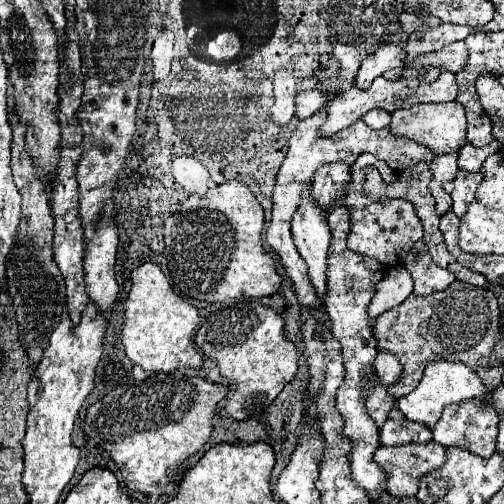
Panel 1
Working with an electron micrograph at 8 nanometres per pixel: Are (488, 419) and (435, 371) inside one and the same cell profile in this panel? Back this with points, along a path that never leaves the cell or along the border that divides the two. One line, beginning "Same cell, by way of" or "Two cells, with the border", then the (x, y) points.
Two cells, with the border (432, 429), (440, 421), (442, 412), (447, 405), (467, 403), (467, 401), (475, 399), (478, 402), (482, 402), (487, 396), (489, 389)

